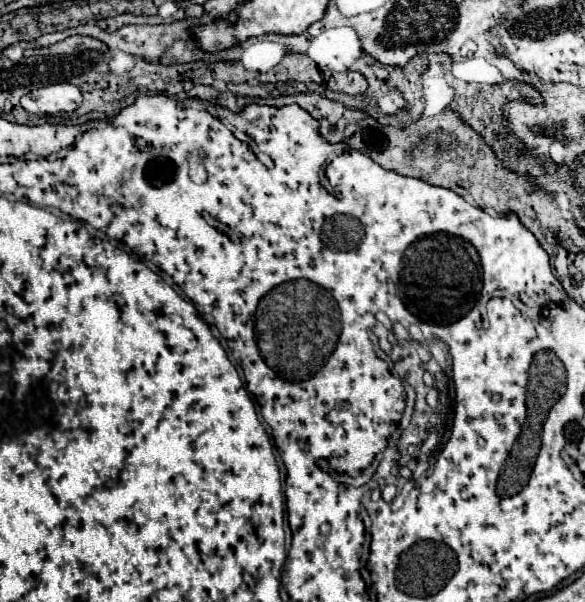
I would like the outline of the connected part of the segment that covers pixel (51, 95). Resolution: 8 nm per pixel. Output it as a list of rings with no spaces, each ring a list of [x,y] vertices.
[[[69,83],[47,85],[37,91],[27,93],[21,97],[21,107],[35,115],[55,115],[55,113],[69,113],[81,105],[81,91]]]

